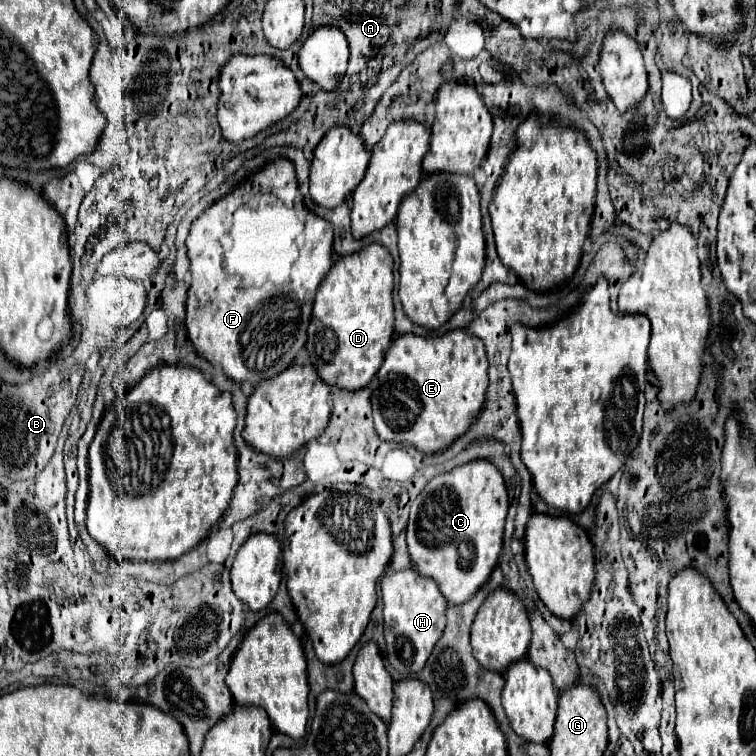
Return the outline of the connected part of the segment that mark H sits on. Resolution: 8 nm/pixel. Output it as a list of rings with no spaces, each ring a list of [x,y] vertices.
[[[415,567],[383,577],[381,589],[387,659],[391,667],[395,667],[399,673],[419,673],[425,667],[435,643],[443,635],[447,601],[441,595],[439,585],[431,577],[419,575]]]

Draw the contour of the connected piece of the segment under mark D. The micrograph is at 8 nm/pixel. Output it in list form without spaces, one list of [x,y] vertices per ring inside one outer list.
[[[371,243],[361,253],[351,253],[333,263],[313,303],[305,349],[319,377],[333,387],[357,391],[369,385],[393,341],[393,259],[391,253]]]

